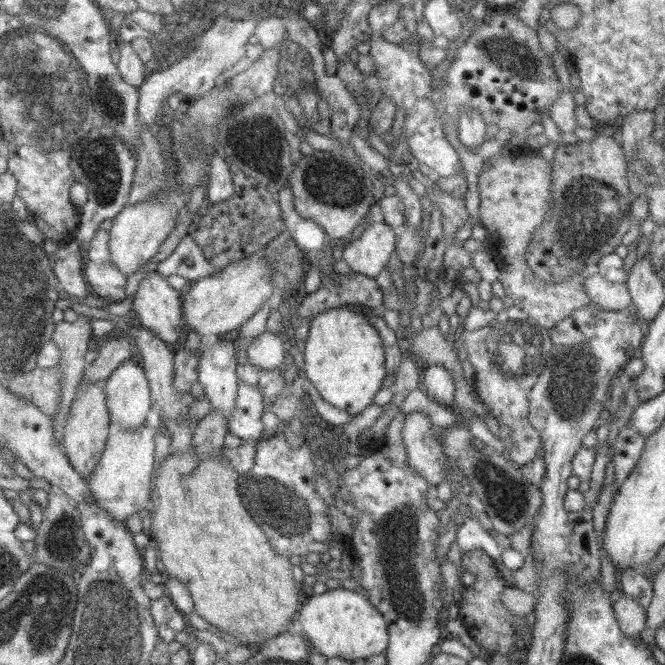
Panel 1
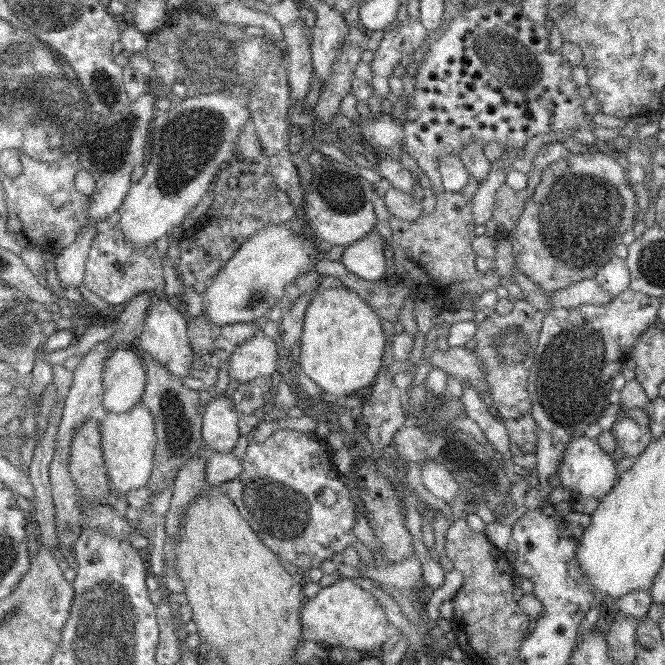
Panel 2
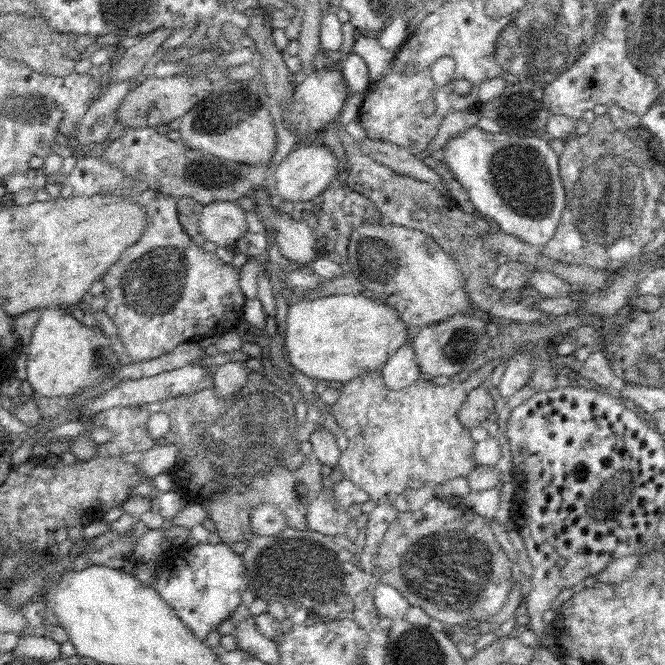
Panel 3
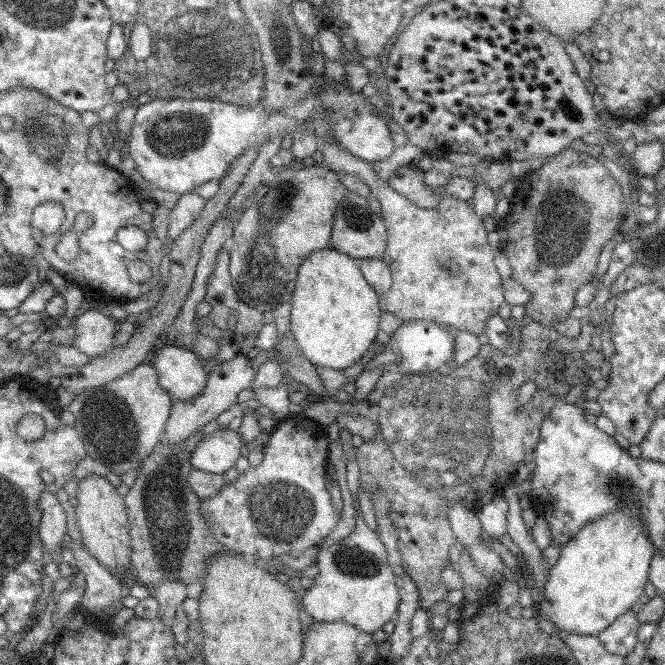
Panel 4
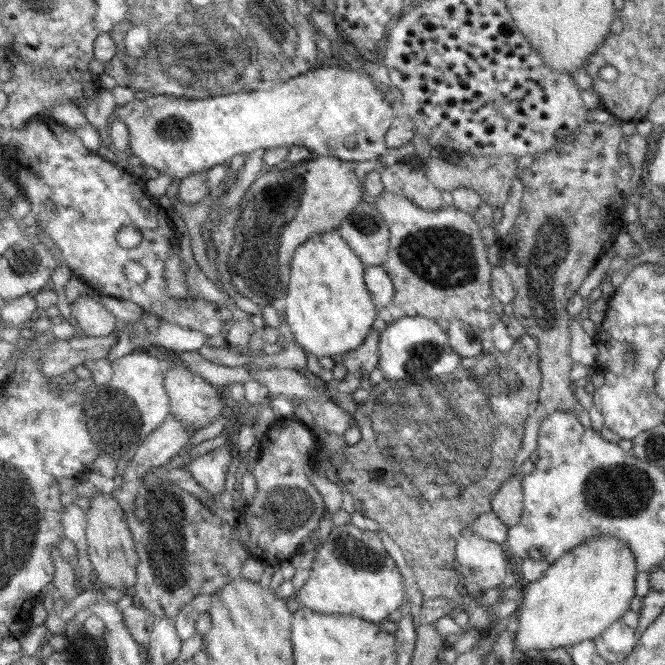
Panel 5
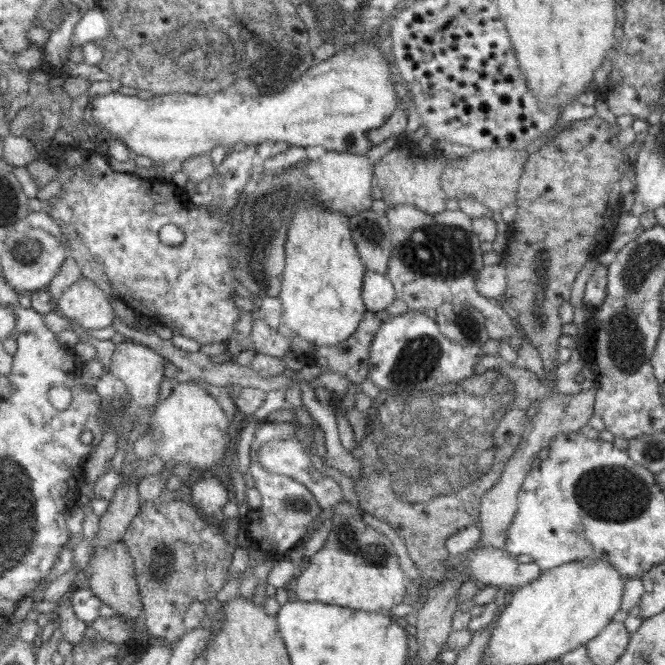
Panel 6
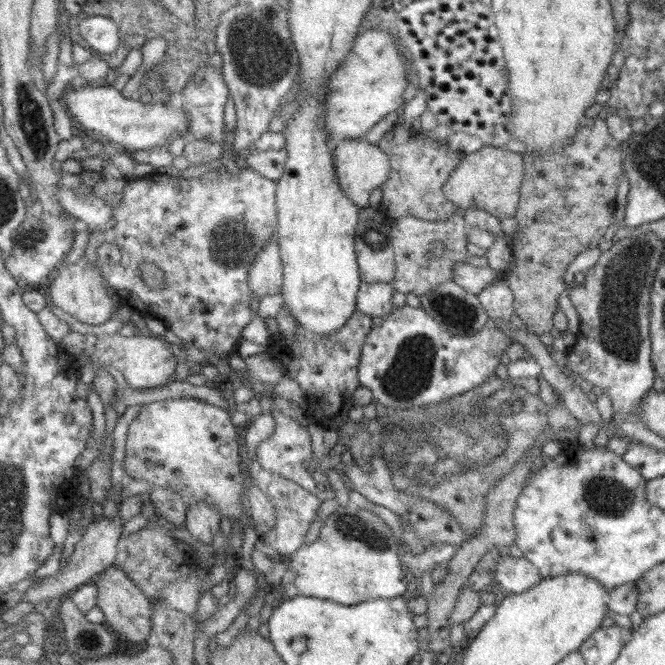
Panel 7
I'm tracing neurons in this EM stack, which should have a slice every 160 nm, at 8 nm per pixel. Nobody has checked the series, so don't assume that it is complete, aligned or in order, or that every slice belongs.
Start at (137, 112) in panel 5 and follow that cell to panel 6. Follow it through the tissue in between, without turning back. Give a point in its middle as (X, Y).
(335, 104)

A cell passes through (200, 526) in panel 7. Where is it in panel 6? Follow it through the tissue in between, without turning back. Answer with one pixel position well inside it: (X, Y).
(209, 495)

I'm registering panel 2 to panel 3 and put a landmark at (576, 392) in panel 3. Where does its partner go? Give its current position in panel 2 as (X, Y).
(397, 90)

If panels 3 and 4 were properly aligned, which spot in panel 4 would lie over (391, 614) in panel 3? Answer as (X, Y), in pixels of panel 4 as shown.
(615, 280)

